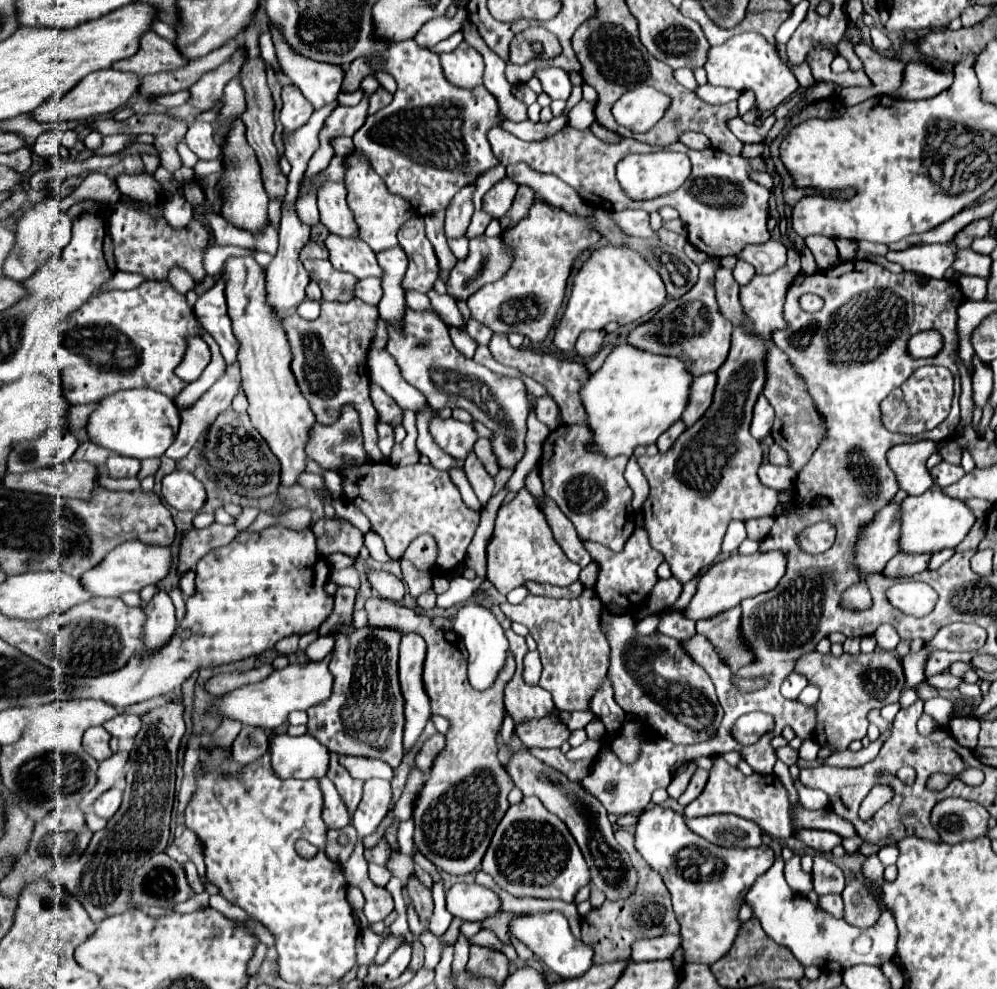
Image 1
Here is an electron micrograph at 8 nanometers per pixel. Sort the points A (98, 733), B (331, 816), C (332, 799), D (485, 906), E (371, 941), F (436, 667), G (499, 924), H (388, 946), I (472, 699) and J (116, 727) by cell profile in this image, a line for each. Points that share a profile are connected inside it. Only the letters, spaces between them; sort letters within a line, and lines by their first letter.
A
B C
D
E
F I
G
H
J

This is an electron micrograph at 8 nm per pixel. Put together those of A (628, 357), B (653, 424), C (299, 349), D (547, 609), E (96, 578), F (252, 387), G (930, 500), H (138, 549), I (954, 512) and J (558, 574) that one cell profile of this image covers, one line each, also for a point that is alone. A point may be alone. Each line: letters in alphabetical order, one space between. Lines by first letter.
A B
C
D
E H
F
G I
J

